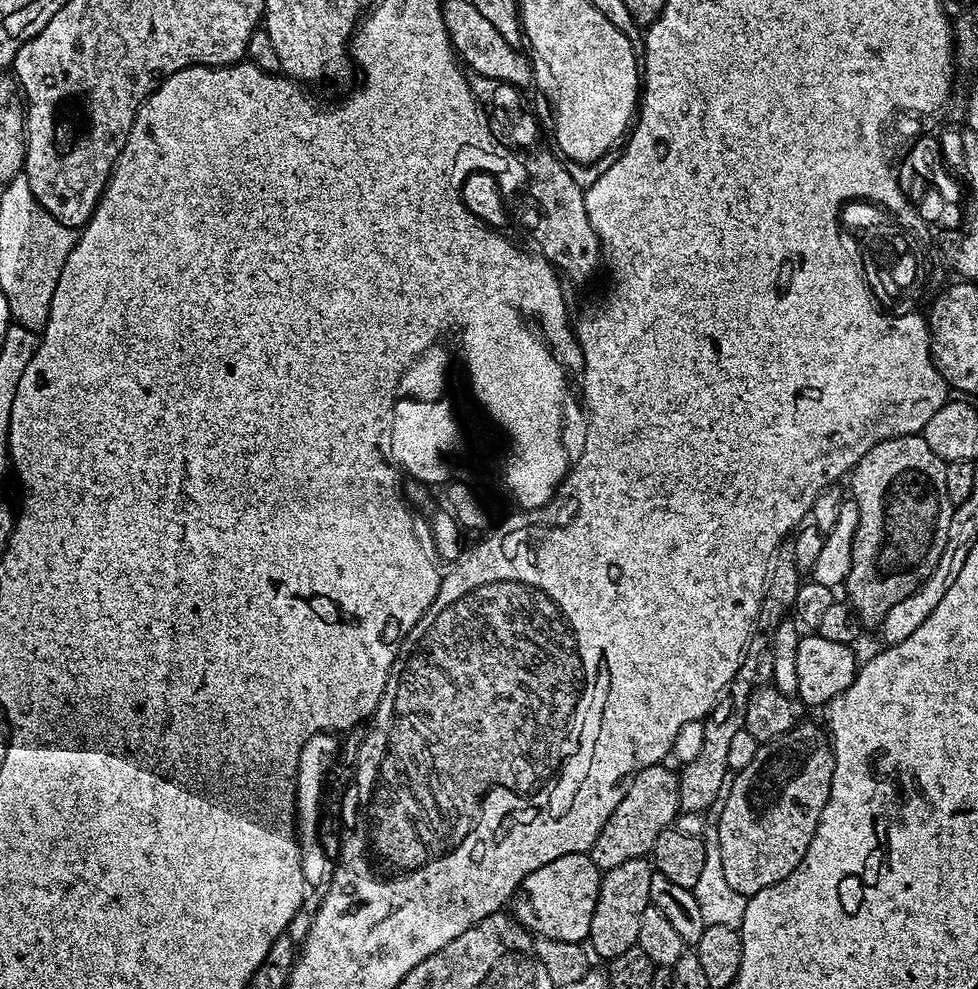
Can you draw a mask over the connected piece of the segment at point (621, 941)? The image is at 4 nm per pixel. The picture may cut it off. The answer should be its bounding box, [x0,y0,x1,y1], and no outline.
[587,858,653,962]

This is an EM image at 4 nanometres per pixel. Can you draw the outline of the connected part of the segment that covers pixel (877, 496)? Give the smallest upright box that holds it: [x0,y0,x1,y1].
[846,435,954,626]

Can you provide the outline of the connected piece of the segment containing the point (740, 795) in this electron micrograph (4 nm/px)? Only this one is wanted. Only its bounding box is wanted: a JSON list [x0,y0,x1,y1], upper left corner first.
[715,723,833,897]

